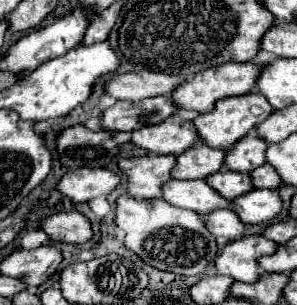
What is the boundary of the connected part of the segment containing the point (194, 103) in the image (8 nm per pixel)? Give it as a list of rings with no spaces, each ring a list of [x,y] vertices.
[[[227,63],[227,65],[211,67],[211,69],[205,69],[203,73],[197,73],[193,81],[185,81],[183,85],[179,85],[179,89],[171,93],[171,97],[175,97],[175,103],[181,109],[193,109],[199,113],[207,113],[215,107],[219,99],[249,93],[257,85],[261,71],[263,71],[263,65],[255,65],[255,63]]]

